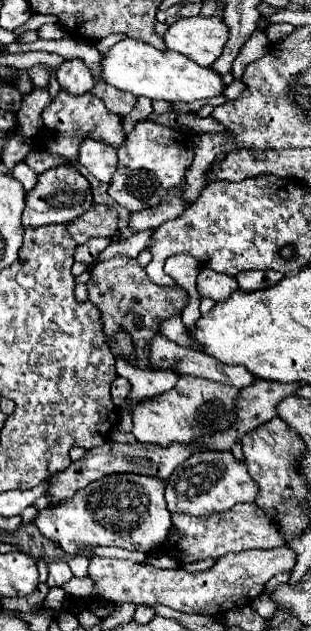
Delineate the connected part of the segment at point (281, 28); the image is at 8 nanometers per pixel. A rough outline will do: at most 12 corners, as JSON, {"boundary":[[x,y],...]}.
{"boundary":[[271,23],[265,35],[271,43],[287,37],[295,27]]}

